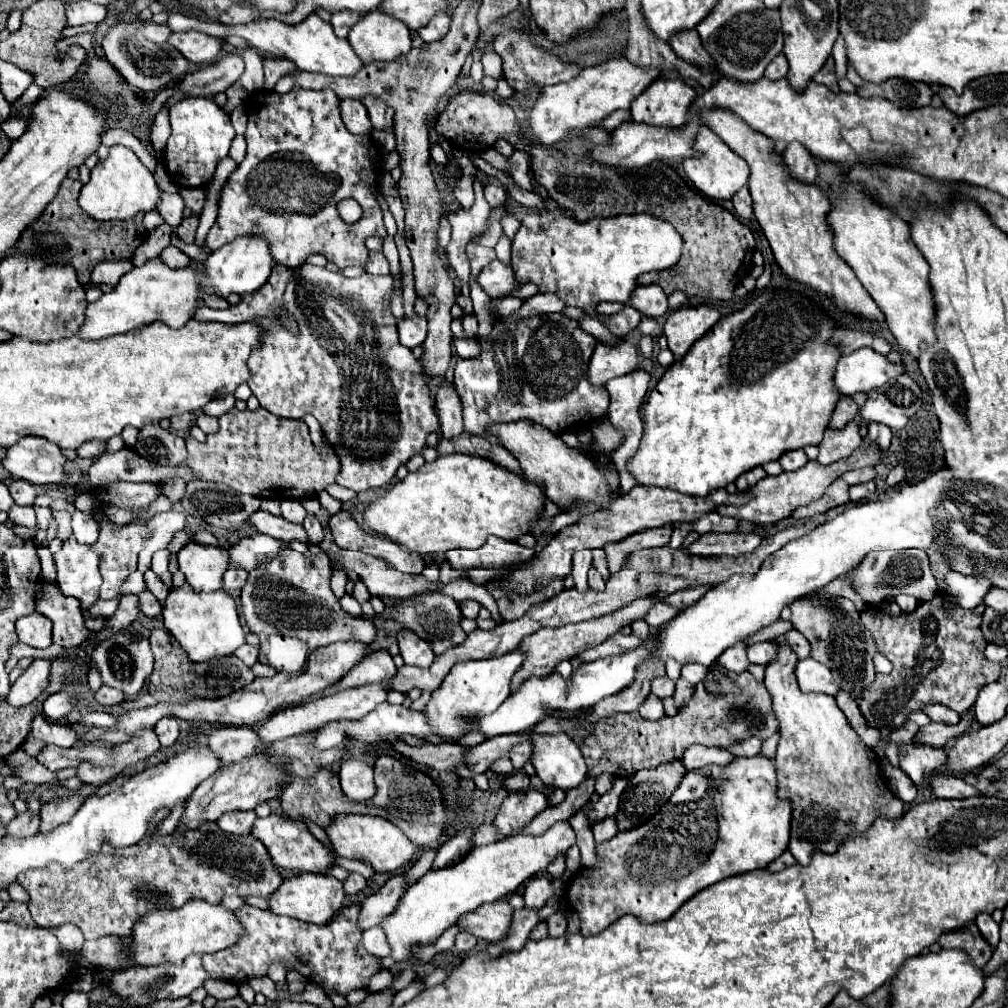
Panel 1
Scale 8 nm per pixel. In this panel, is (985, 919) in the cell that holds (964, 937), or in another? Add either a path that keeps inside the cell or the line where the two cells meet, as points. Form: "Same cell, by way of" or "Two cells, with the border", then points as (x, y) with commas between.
Two cells, with the border (975, 923), (978, 926), (978, 929), (981, 931), (983, 938), (986, 938), (987, 942), (990, 942), (991, 946), (993, 946), (994, 949)

